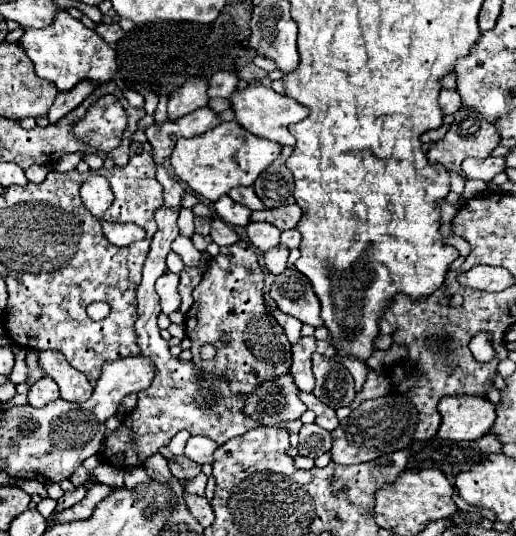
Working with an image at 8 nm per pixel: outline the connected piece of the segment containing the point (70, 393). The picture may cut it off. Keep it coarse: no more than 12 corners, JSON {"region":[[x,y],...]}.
{"region":[[61,352],[39,354],[45,376],[59,384],[63,400],[85,402],[93,386]]}

